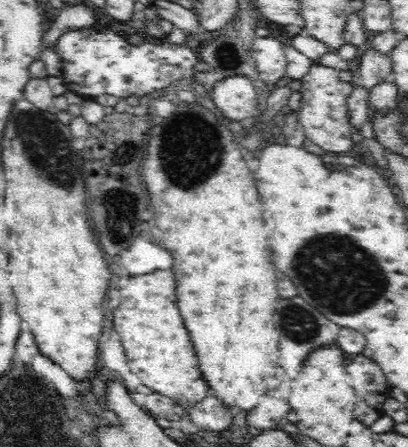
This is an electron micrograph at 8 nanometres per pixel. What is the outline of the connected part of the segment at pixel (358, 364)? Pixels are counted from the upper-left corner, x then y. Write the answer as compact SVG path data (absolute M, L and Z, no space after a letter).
M354 353L345 371L348 374L348 378L351 379L352 390L355 392L354 419L364 423L366 426L371 426L385 415L382 405L389 396L391 385L387 381L385 374L380 370L379 363L366 358L362 353Z

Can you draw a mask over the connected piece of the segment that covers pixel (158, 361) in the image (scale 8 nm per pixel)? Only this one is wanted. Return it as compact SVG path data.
M154 270L152 273L144 274L144 276L132 276L124 288L117 288L120 292L120 304L113 312L112 327L119 334L122 346L125 350L127 366L140 379L144 386L151 388L154 393L160 393L174 402L182 405L182 408L188 410L196 401L201 401L208 394L206 392L206 384L202 384L202 376L198 376L198 368L194 368L194 348L190 348L190 340L186 340L186 328L182 328L182 318L178 316L178 308L174 304L174 276L170 276L170 270Z

